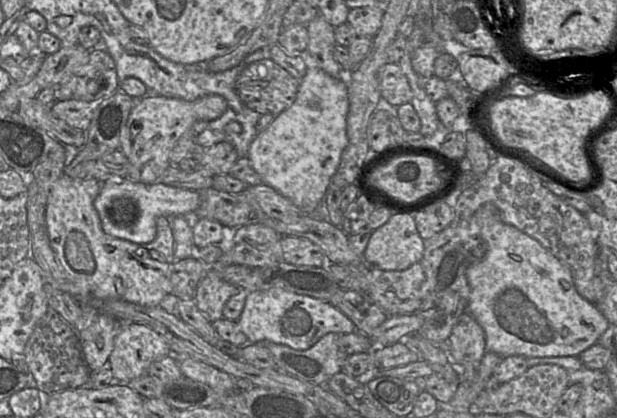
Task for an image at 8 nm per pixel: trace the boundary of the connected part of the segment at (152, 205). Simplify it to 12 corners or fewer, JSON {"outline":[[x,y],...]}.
{"outline":[[104,182],[93,205],[106,234],[156,238],[158,217],[192,216],[198,191]]}

